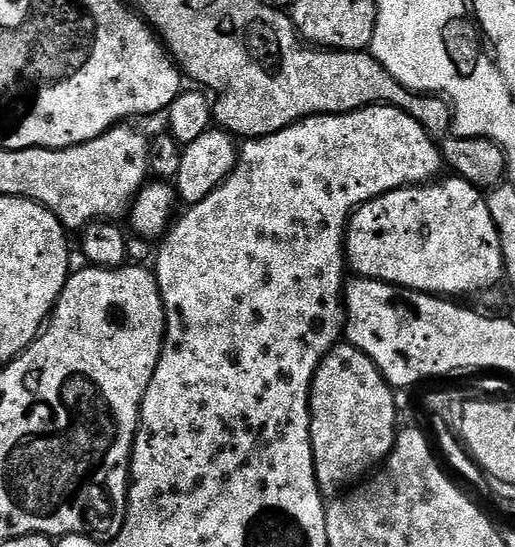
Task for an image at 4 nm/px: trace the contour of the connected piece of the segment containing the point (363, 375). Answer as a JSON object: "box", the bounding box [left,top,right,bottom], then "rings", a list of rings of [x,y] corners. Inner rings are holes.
{"box":[309,341,399,497],"rings":[[[348,341],[331,348],[325,354],[325,360],[317,366],[313,384],[309,386],[309,432],[317,487],[322,496],[333,497],[344,492],[350,485],[364,480],[370,472],[385,462],[395,445],[399,430],[399,410],[393,400],[393,393],[394,388],[381,376],[378,367]]]}

